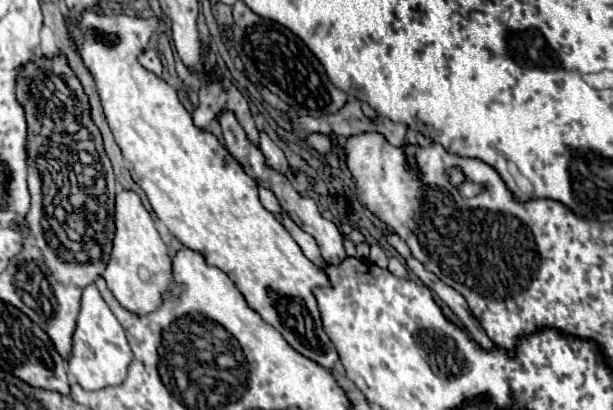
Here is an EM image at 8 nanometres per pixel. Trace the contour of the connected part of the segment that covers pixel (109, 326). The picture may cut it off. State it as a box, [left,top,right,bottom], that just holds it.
[67,284,131,390]

